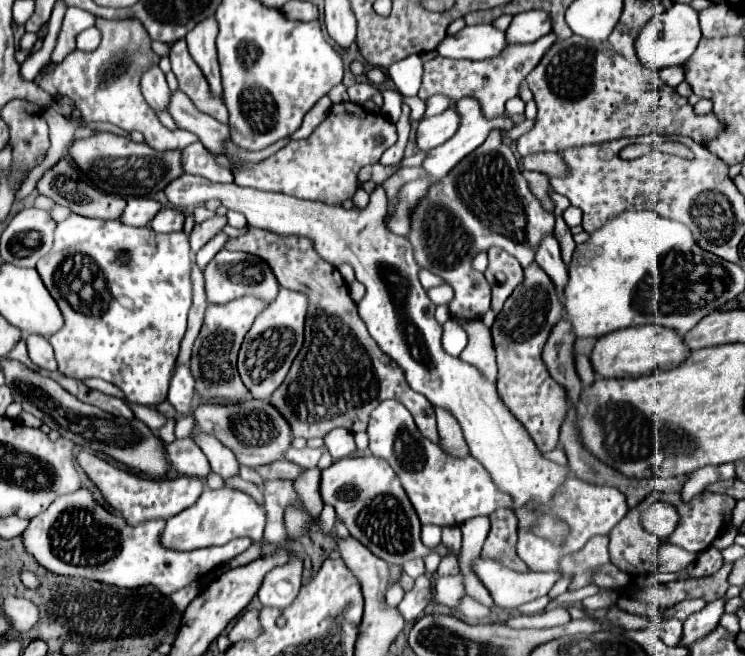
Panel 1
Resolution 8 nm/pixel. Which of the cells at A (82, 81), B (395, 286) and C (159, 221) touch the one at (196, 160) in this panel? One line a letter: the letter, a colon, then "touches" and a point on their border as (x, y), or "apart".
A: touches (189, 145)
B: touches (207, 178)
C: apart

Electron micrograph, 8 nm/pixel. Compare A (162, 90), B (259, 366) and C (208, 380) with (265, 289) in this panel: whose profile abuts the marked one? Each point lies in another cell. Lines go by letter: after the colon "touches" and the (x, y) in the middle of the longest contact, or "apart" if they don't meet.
A: apart
B: touches (275, 296)
C: touches (239, 297)

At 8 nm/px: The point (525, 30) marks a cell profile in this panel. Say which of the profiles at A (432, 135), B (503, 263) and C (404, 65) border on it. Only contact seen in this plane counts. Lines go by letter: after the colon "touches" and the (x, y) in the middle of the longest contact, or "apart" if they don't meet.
A: apart
B: apart
C: apart

